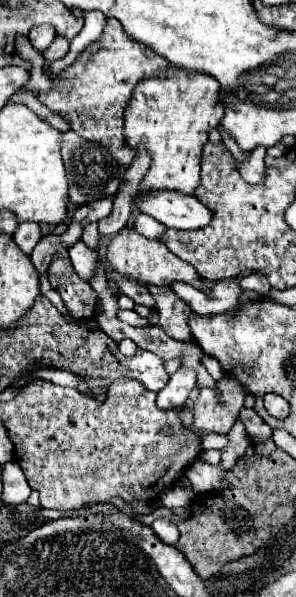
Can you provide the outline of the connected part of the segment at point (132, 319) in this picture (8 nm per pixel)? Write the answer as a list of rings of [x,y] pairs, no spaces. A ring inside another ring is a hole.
[[[118,309],[118,319],[128,323],[128,325],[148,325],[148,319],[140,317],[136,311],[124,311],[124,309]]]

